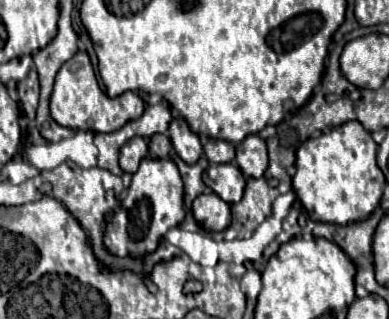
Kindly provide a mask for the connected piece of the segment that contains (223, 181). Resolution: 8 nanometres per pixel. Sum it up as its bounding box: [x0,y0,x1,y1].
[203,162,245,204]

